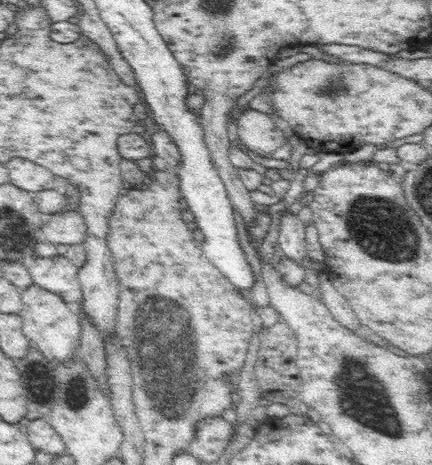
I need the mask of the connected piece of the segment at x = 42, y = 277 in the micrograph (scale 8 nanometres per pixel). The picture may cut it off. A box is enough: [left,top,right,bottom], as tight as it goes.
[28,256,83,307]

